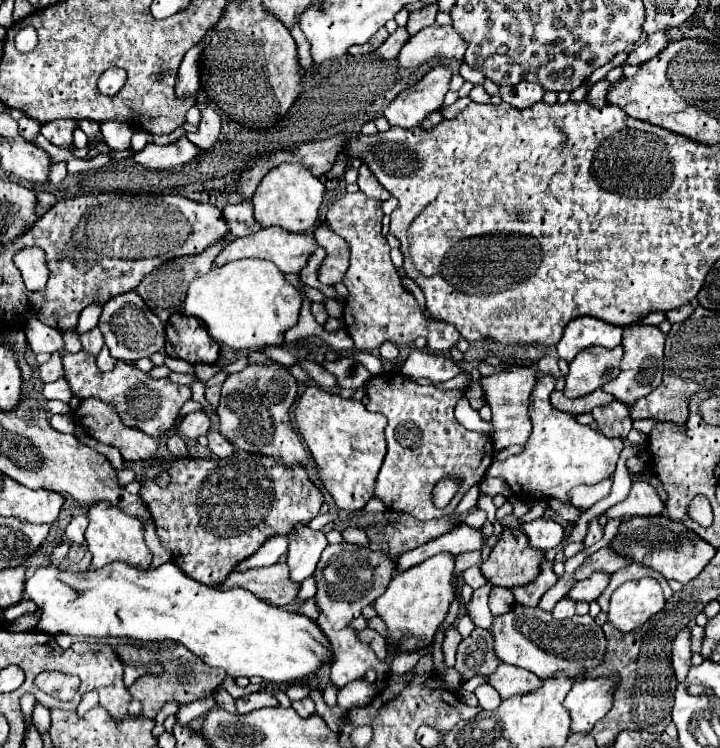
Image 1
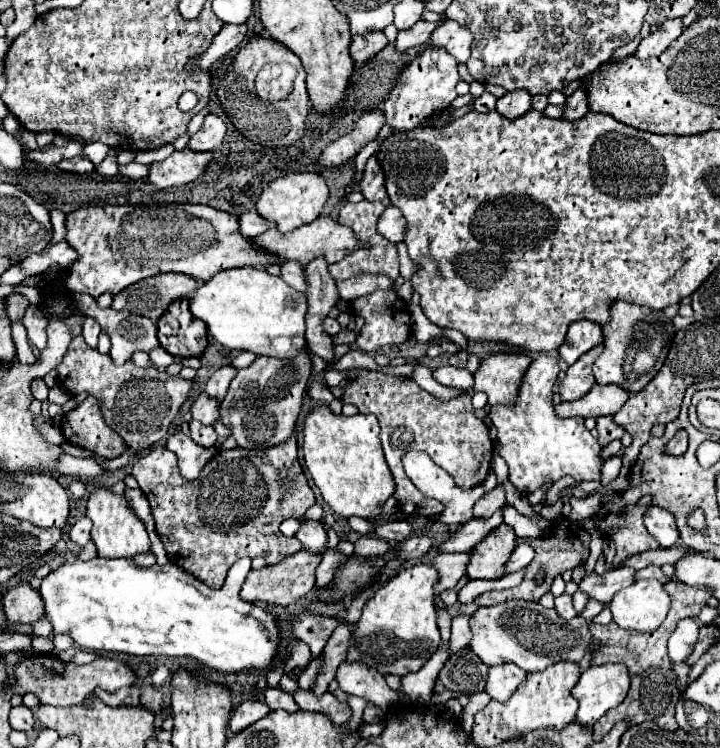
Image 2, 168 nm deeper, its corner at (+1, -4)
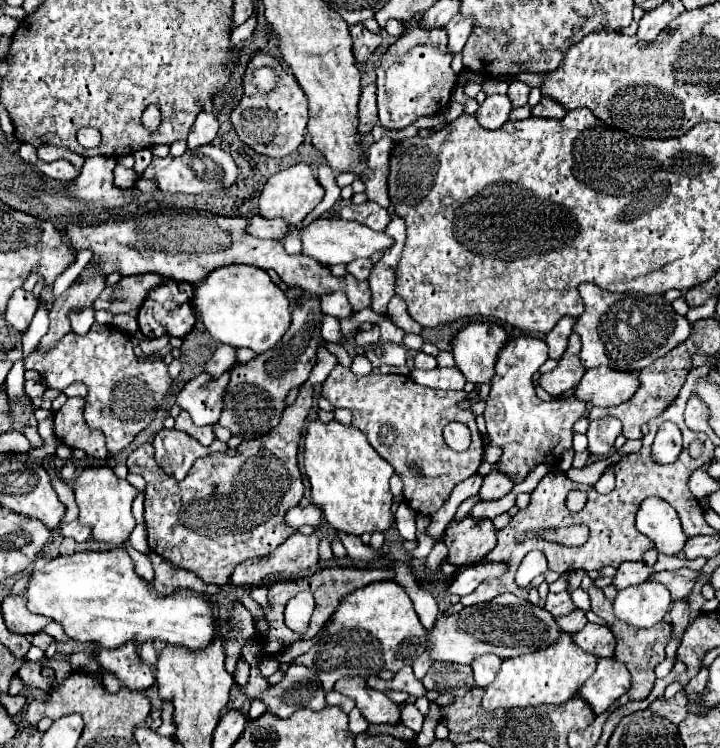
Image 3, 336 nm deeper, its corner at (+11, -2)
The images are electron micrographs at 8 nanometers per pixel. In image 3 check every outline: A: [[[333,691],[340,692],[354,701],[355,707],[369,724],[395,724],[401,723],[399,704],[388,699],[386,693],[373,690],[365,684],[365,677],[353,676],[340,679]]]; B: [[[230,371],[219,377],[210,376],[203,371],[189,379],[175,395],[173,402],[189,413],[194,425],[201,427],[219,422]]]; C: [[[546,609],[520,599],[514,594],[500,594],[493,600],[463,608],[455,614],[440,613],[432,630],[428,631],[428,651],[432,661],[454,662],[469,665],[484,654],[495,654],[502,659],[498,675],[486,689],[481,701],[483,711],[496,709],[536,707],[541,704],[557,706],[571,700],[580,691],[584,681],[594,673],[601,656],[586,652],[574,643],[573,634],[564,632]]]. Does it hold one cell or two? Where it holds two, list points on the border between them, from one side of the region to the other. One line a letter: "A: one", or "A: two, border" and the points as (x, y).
A: one
B: one
C: two, border (560, 630), (559, 636), (554, 643), (536, 651), (502, 659)

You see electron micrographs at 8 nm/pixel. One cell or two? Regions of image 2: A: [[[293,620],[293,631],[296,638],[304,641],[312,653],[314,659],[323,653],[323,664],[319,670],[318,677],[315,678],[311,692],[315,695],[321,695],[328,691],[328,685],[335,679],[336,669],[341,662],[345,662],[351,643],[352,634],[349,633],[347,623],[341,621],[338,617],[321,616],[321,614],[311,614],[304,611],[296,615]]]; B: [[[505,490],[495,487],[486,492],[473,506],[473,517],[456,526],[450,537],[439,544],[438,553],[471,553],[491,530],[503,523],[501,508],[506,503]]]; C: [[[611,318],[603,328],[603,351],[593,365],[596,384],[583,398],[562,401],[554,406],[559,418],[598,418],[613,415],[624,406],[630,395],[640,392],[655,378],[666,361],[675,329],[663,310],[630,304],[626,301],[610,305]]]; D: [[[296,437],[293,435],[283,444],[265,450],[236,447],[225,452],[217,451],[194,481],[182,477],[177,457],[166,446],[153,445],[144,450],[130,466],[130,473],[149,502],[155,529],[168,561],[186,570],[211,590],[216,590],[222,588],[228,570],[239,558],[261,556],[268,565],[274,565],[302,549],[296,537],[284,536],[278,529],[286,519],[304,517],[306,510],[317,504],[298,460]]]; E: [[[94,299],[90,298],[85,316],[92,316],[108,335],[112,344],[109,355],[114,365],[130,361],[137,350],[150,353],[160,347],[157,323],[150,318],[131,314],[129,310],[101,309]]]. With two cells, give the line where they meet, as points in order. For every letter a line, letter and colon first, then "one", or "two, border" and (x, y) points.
A: two, border (343, 623), (340, 623), (332, 631), (322, 648), (323, 652)
B: two, border (500, 510), (498, 509), (490, 517), (472, 517)
C: two, border (596, 384), (617, 385), (631, 394)
D: one
E: one

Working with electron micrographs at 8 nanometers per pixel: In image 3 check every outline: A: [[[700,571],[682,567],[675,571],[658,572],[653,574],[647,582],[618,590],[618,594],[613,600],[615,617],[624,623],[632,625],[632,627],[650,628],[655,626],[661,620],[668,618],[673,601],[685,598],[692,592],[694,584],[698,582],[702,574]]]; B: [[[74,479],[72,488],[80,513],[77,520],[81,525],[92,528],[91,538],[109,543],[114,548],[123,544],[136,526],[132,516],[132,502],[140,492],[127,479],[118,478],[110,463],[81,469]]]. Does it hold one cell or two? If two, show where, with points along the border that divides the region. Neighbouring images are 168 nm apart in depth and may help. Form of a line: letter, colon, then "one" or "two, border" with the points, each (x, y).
A: two, border (650, 579), (659, 581), (667, 589), (673, 600)
B: one

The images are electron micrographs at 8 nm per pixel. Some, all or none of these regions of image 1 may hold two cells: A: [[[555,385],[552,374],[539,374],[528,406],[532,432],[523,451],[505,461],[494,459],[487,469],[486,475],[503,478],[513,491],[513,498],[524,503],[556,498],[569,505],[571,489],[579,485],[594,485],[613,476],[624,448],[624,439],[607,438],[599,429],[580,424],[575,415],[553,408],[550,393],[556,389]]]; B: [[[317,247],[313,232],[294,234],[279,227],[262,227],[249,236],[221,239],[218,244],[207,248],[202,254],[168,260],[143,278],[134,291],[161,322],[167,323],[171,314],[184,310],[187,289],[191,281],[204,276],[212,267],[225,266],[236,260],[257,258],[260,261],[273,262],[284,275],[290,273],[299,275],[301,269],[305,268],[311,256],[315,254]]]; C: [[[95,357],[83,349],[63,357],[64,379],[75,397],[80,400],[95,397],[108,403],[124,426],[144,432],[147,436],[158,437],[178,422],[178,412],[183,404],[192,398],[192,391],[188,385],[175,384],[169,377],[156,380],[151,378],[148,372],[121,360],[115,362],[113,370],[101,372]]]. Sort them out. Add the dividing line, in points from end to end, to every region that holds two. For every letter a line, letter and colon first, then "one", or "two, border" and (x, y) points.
A: one
B: two, border (231, 238), (214, 258), (213, 263), (215, 265)
C: one

